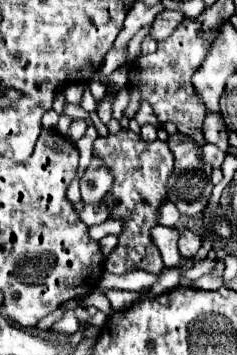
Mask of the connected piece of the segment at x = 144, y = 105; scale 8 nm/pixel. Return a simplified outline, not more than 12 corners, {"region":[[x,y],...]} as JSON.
{"region":[[141,100],[137,120],[143,124],[161,126],[149,102]]}

